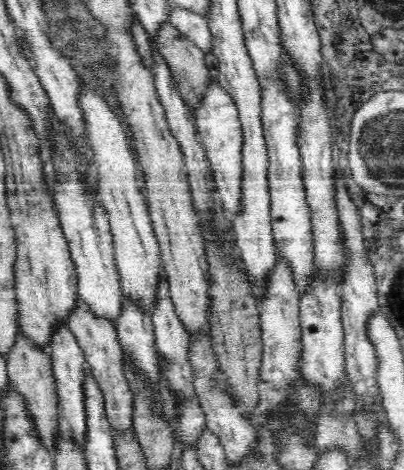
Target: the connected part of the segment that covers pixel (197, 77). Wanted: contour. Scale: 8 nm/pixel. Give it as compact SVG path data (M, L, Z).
M166 24L160 30L158 36L160 53L168 59L168 65L172 71L173 81L175 82L177 93L181 96L183 104L187 107L187 116L196 122L196 112L205 106L206 94L209 93L212 76L206 65L205 53L197 46L194 46L177 28L171 24Z

